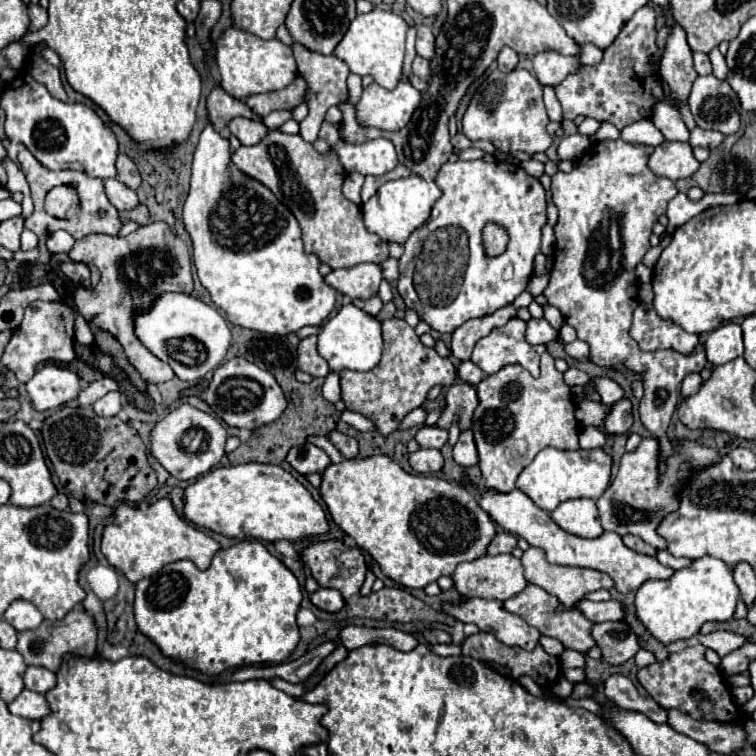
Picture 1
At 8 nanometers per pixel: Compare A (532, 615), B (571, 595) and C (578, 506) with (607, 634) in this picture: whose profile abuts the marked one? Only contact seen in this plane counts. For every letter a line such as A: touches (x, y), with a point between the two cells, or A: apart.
A: touches (592, 634)
B: apart
C: apart

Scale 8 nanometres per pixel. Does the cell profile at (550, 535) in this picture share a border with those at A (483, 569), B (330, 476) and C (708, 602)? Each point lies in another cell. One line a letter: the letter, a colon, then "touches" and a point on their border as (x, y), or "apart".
A: apart
B: touches (480, 505)
C: touches (655, 578)

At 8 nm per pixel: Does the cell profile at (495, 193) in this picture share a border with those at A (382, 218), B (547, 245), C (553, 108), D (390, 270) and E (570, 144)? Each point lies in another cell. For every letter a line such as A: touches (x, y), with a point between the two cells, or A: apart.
A: touches (430, 211)
B: touches (541, 238)
C: apart
D: touches (398, 269)
E: apart

